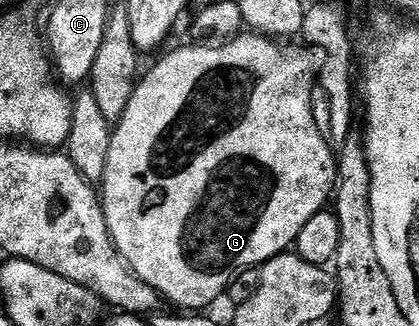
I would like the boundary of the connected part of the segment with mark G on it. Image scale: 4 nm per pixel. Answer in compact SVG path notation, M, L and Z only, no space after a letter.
M241 34L232 40L226 46L218 46L217 48L207 48L195 42L189 43L189 48L176 48L169 56L164 56L152 69L143 73L142 79L137 83L134 94L130 98L130 106L126 106L126 114L122 114L122 118L115 125L112 133L112 141L110 142L110 154L106 158L106 170L104 171L104 179L102 181L102 203L104 206L104 217L106 218L106 226L108 232L112 235L112 245L119 252L120 257L126 261L132 273L138 278L142 278L142 282L149 284L154 291L165 301L169 300L172 304L177 304L180 310L208 310L208 307L215 302L219 296L223 297L227 293L228 287L232 284L232 279L239 272L244 272L248 268L260 268L268 260L273 260L276 256L283 256L295 245L302 228L306 226L306 222L310 218L314 218L319 212L325 211L324 204L333 199L334 189L336 187L336 165L337 157L334 155L334 149L328 143L327 135L322 131L322 124L316 121L316 116L312 113L312 88L314 92L314 57L307 47L301 46L296 42L277 42L275 39L262 36L259 34Z

